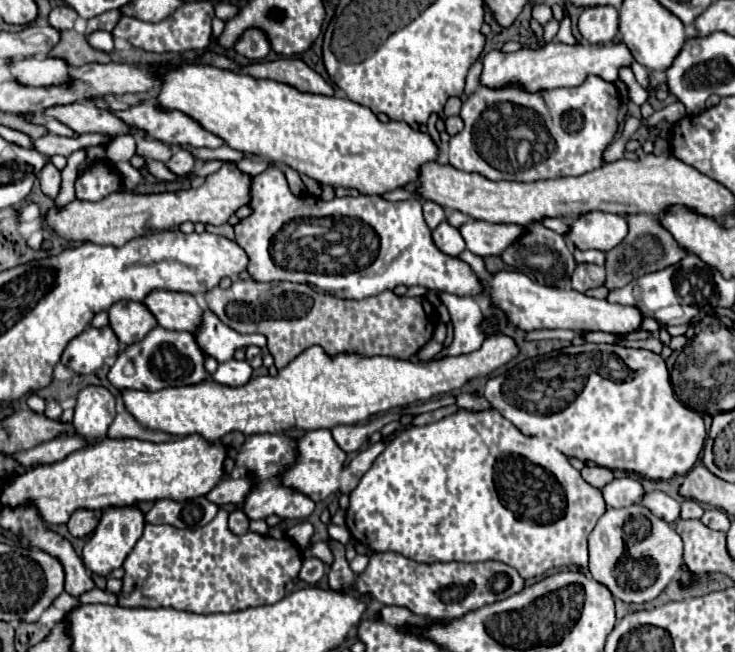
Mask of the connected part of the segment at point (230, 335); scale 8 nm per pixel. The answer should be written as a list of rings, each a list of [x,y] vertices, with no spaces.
[[[205,311],[203,315],[203,327],[199,329],[199,333],[195,333],[197,343],[203,351],[207,351],[213,359],[217,359],[219,363],[229,361],[235,353],[235,349],[241,347],[249,347],[249,345],[257,345],[257,347],[265,347],[267,339],[265,335],[241,335],[233,329],[229,329],[225,323],[221,323],[217,319],[215,313]]]

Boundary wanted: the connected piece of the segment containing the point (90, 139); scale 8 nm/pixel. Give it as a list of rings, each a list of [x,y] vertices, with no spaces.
[[[47,133],[39,139],[35,139],[31,143],[33,149],[37,149],[43,155],[63,155],[69,157],[73,151],[81,149],[81,147],[89,147],[89,145],[99,145],[99,147],[107,147],[113,141],[113,137],[103,137],[103,135],[79,135],[79,137],[59,137],[53,133]]]

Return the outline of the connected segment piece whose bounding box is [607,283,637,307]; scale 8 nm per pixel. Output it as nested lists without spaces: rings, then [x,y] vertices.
[[[629,283],[629,285],[625,285],[623,289],[615,289],[615,291],[609,291],[609,297],[607,297],[607,301],[609,303],[621,303],[621,305],[637,305],[637,301],[635,301],[635,297],[633,297],[633,285],[635,283]]]

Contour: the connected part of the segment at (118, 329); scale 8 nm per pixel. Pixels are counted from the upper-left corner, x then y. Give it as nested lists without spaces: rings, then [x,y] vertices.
[[[121,301],[109,309],[109,319],[115,335],[121,343],[131,345],[139,343],[153,327],[157,327],[157,319],[139,301]]]

